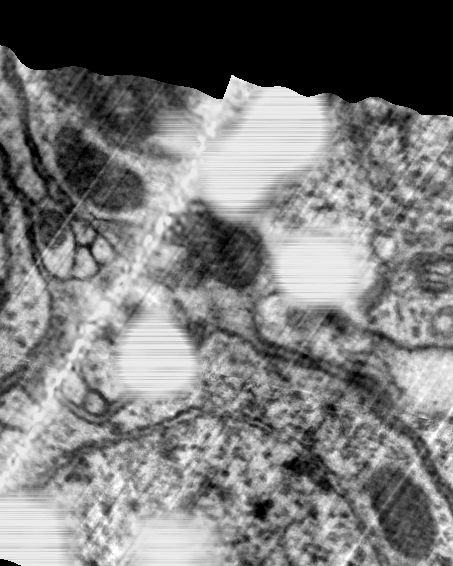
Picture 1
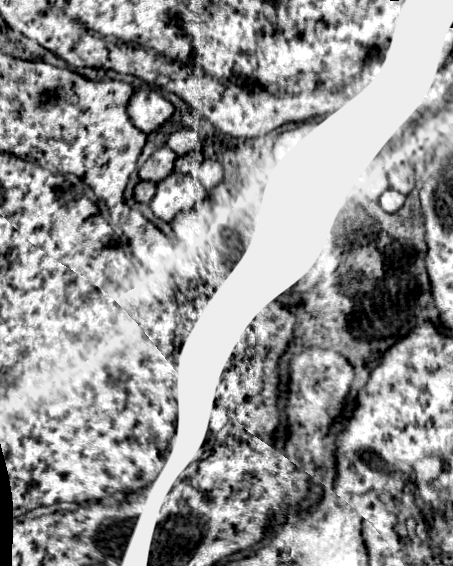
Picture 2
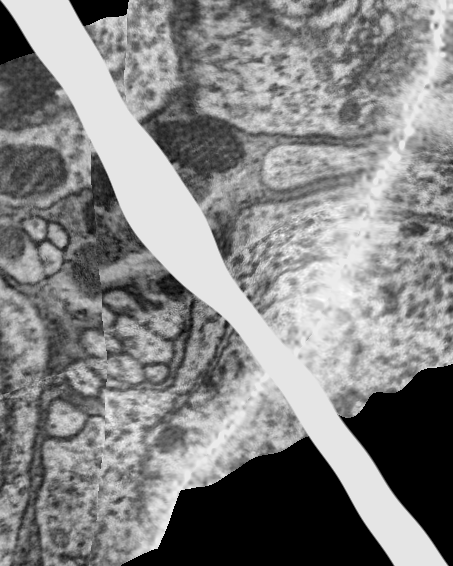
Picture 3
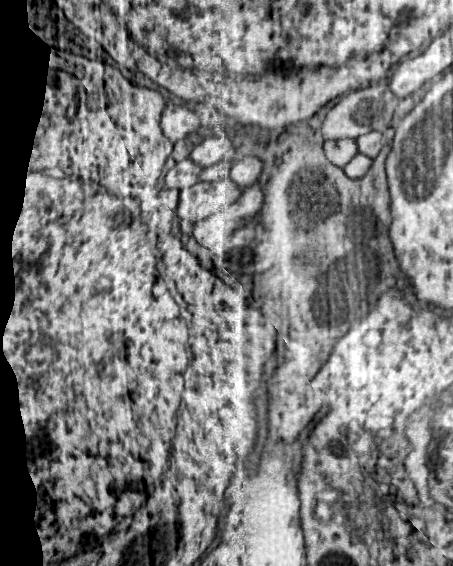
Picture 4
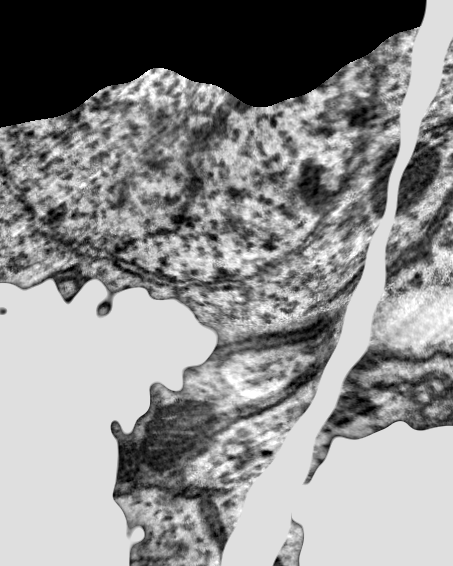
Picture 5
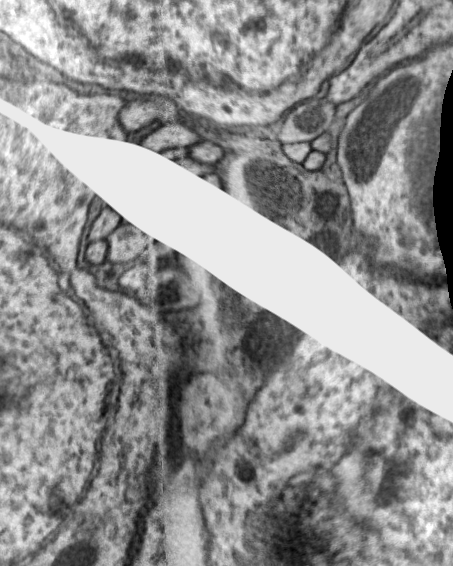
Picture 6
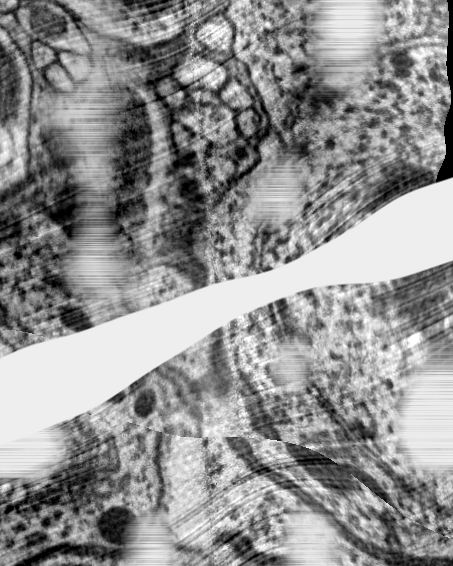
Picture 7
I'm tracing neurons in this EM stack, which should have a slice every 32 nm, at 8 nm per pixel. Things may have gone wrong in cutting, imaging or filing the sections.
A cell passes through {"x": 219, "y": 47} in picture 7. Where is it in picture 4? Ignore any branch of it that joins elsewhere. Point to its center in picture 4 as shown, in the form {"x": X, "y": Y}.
{"x": 178, "y": 122}

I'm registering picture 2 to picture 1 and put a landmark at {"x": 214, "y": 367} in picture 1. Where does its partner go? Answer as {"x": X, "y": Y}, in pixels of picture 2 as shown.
{"x": 261, "y": 319}

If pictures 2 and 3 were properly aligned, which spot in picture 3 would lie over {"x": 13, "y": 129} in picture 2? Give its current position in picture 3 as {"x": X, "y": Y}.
{"x": 111, "y": 503}

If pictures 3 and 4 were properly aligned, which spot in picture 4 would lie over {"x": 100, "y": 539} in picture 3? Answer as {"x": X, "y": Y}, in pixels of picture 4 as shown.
{"x": 56, "y": 126}

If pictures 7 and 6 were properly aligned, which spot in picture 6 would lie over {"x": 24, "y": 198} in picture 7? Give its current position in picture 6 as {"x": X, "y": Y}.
{"x": 361, "y": 238}

